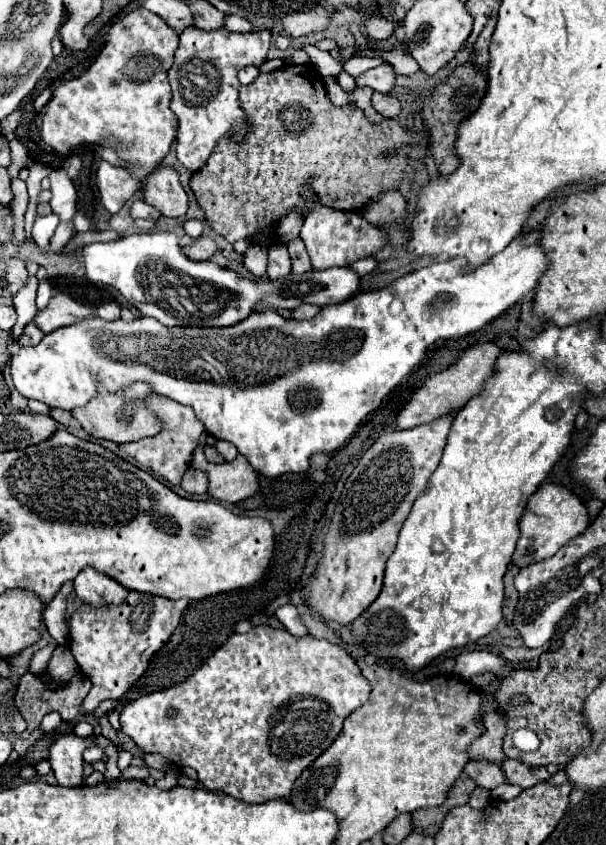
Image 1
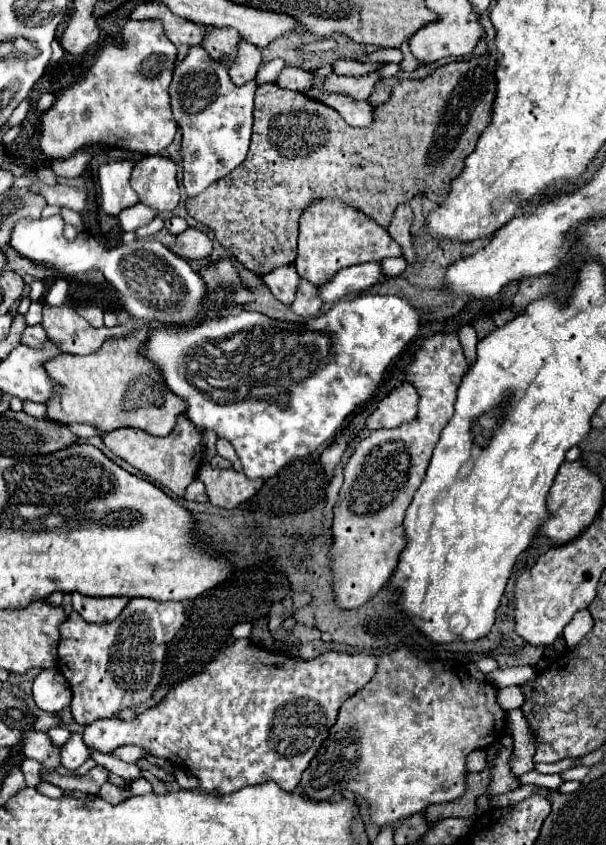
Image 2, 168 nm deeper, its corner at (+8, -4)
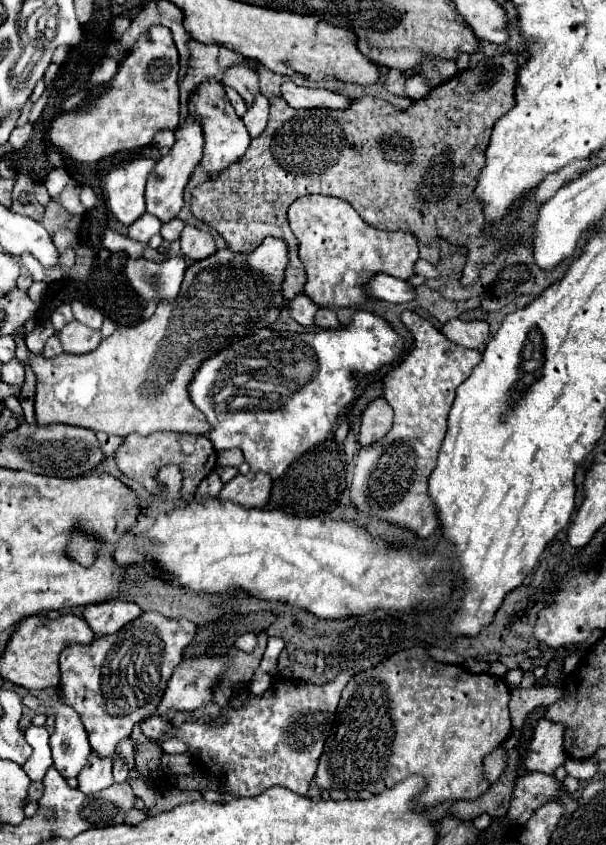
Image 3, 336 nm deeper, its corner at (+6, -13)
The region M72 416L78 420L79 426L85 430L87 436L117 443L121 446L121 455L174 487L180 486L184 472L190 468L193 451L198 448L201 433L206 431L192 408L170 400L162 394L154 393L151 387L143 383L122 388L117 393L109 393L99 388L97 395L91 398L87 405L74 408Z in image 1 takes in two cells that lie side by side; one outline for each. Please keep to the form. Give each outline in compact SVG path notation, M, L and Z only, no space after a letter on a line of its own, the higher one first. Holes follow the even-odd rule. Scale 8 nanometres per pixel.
M143 383L122 388L117 393L109 393L99 388L97 395L91 398L87 405L74 408L72 416L78 420L79 426L85 430L87 436L115 442L120 446L122 443L155 436L160 432L162 425L158 422L156 414L146 408L146 403L144 403L147 395L152 392L152 388Z
M152 392L147 395L144 403L146 403L146 408L156 414L158 422L161 423L160 432L155 436L145 437L138 441L122 443L120 454L154 474L156 478L167 481L168 485L180 486L184 472L190 468L193 451L198 448L201 433L206 429L192 408L170 400L162 394Z

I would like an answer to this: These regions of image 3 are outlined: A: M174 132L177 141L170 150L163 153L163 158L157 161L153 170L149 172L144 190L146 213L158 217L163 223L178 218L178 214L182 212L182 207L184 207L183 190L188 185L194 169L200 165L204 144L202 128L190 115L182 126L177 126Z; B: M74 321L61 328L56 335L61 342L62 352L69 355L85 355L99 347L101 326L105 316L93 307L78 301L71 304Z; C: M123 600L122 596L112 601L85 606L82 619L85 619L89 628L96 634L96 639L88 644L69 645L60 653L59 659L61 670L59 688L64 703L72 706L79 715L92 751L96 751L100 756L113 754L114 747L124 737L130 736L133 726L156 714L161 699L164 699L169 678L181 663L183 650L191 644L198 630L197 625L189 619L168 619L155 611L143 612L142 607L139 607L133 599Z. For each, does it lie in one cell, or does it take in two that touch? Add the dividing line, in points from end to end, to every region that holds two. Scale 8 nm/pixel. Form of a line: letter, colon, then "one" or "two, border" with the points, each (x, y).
A: one
B: two, border (74, 320), (87, 326), (99, 330)
C: two, border (143, 613), (126, 622), (116, 631), (96, 637)

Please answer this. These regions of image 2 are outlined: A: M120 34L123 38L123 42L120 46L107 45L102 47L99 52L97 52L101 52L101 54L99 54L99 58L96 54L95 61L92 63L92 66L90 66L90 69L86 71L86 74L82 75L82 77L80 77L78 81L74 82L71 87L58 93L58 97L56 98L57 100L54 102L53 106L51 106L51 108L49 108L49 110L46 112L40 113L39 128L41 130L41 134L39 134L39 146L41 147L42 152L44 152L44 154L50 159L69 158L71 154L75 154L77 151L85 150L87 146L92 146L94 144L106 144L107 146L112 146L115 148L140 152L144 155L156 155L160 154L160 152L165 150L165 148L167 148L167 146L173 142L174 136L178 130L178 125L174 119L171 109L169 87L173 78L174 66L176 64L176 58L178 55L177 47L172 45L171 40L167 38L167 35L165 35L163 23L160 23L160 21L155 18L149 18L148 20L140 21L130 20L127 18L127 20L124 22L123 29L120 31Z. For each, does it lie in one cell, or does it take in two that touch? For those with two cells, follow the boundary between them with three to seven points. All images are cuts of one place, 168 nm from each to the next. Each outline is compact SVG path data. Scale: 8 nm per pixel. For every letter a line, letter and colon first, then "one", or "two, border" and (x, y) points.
A: one

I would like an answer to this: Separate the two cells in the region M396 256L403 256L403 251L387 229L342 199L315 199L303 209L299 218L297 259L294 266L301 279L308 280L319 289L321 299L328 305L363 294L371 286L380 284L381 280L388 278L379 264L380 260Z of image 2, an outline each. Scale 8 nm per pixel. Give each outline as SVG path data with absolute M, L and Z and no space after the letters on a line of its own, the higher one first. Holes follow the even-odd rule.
M315 199L303 209L299 218L297 259L294 266L299 277L308 280L313 286L323 286L323 283L334 278L342 268L373 261L380 262L383 258L396 256L403 256L403 251L387 229L342 199Z
M367 262L342 268L323 286L318 287L321 299L332 304L357 294L363 294L373 285L388 278L380 262Z

